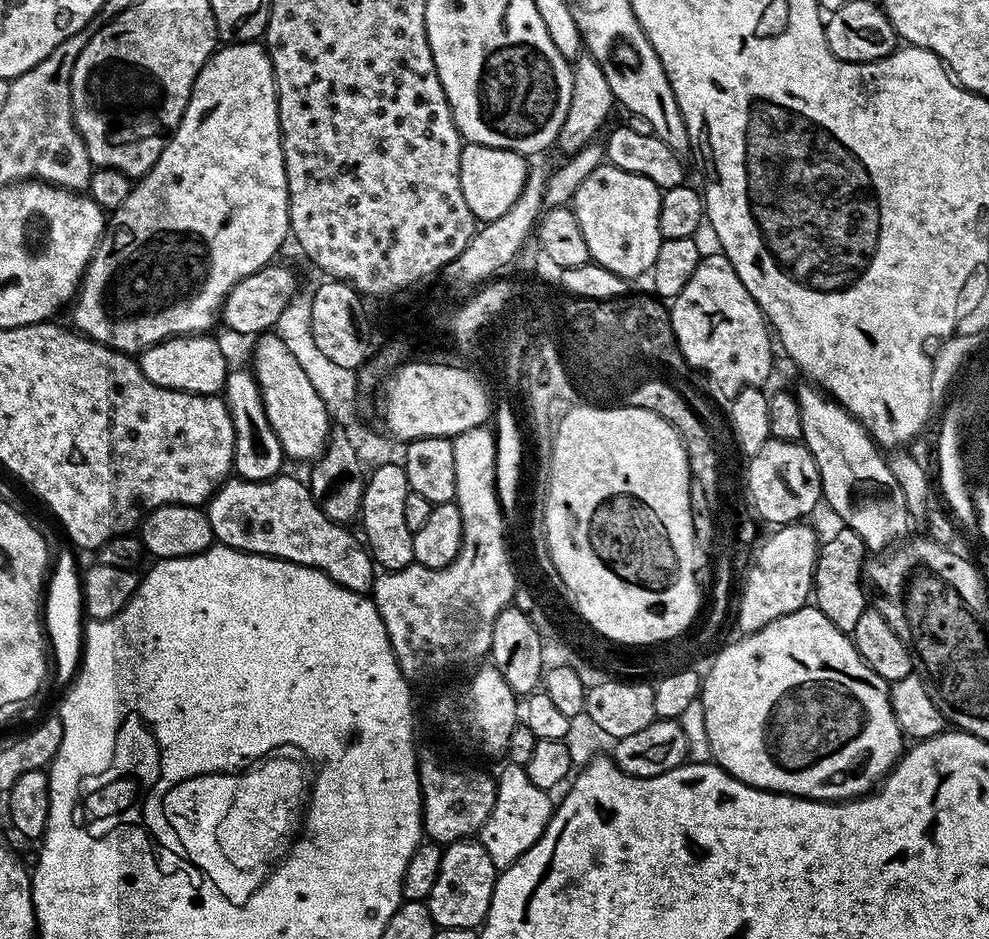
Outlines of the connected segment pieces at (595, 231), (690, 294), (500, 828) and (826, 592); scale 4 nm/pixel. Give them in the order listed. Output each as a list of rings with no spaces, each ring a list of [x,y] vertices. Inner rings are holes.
[[[601,164],[582,186],[578,186],[576,196],[570,202],[578,218],[578,226],[582,226],[582,235],[586,237],[586,246],[590,246],[590,254],[595,263],[608,271],[635,281],[635,276],[651,273],[654,258],[658,258],[658,246],[662,239],[658,230],[658,210],[660,209],[661,188],[650,178],[642,178],[638,174],[630,174],[626,170],[618,170],[613,164]]]
[[[722,254],[715,255],[705,255],[701,259],[690,282],[686,282],[686,286],[682,286],[680,293],[671,301],[670,311],[680,356],[688,359],[690,367],[708,375],[708,388],[714,399],[730,402],[742,389],[760,388],[771,378],[774,340],[770,335],[770,325],[764,319],[764,311],[758,306],[758,302],[754,302],[754,298],[750,298],[732,263]]]
[[[522,764],[503,765],[500,776],[495,777],[496,801],[494,810],[490,810],[490,818],[486,818],[482,829],[482,843],[486,854],[490,854],[490,862],[494,862],[497,870],[509,868],[546,830],[554,811],[554,800],[543,788],[530,782],[527,767]]]
[[[843,526],[837,529],[828,541],[820,544],[820,553],[816,556],[816,573],[812,583],[814,607],[826,614],[826,618],[830,618],[830,622],[834,622],[834,626],[840,632],[850,634],[854,626],[858,626],[858,618],[862,618],[866,607],[866,584],[862,579],[866,549],[863,538],[854,534],[854,530]]]

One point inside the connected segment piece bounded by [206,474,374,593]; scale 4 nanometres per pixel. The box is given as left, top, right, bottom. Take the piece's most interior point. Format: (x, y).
(278, 517)

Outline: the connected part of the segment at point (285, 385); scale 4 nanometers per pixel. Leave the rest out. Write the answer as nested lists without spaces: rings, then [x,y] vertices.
[[[264,334],[255,344],[252,368],[260,387],[260,400],[264,404],[263,414],[272,427],[271,435],[276,436],[281,450],[290,459],[315,461],[317,456],[324,454],[324,447],[328,445],[330,419],[327,406],[323,404],[318,390],[306,378],[305,371],[280,337],[275,334]]]

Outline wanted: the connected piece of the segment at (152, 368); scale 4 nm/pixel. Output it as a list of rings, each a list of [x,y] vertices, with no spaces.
[[[208,334],[172,336],[157,344],[150,344],[139,353],[138,363],[142,374],[154,382],[154,386],[169,388],[175,392],[193,392],[199,396],[215,396],[223,393],[230,371],[228,360],[220,344]]]

